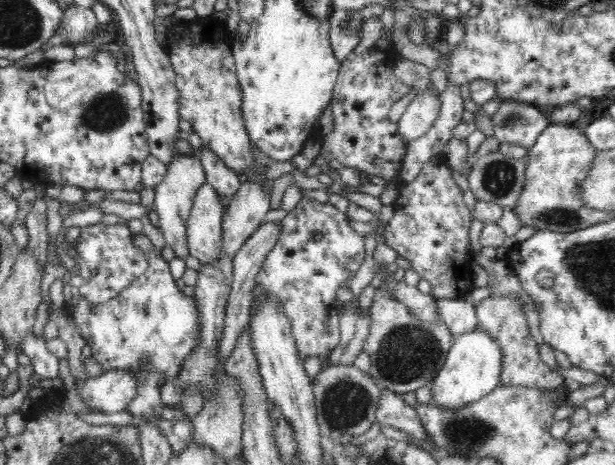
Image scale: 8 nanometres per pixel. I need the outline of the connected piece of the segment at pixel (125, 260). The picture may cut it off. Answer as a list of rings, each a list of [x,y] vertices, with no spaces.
[[[99,222],[97,226],[81,228],[81,236],[74,249],[79,253],[79,258],[87,263],[92,274],[89,282],[79,289],[82,299],[91,304],[107,303],[147,272],[149,257],[133,243],[133,236],[135,235],[129,230],[128,224],[106,226]]]

